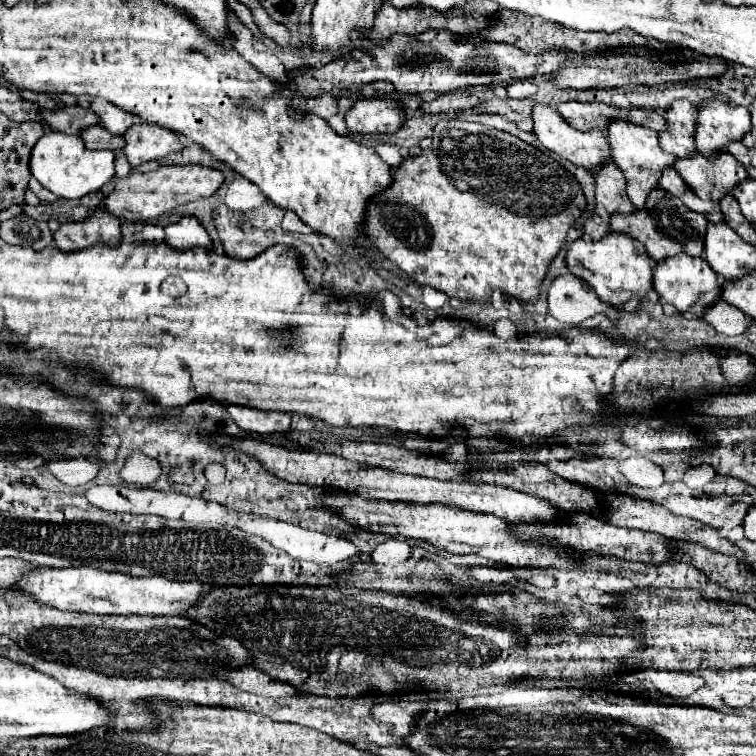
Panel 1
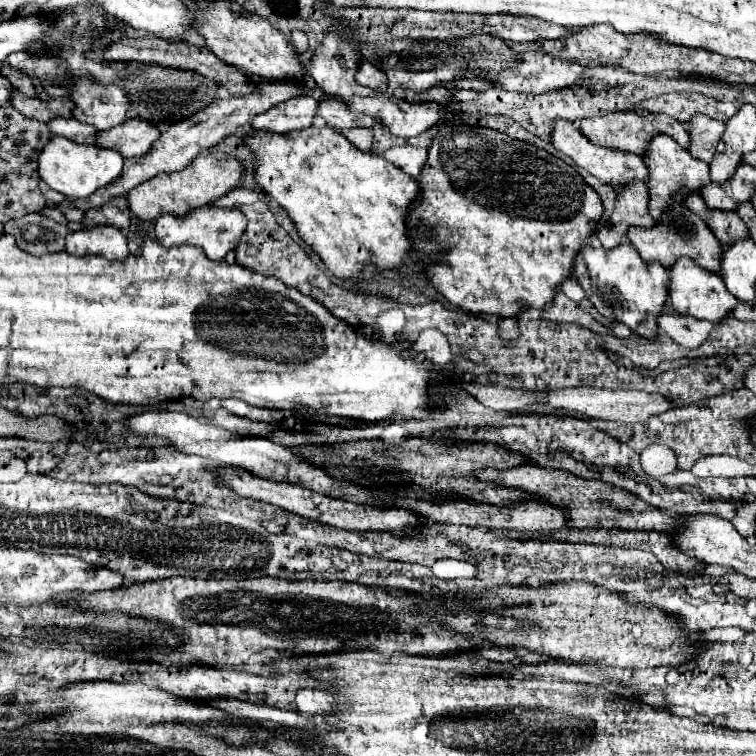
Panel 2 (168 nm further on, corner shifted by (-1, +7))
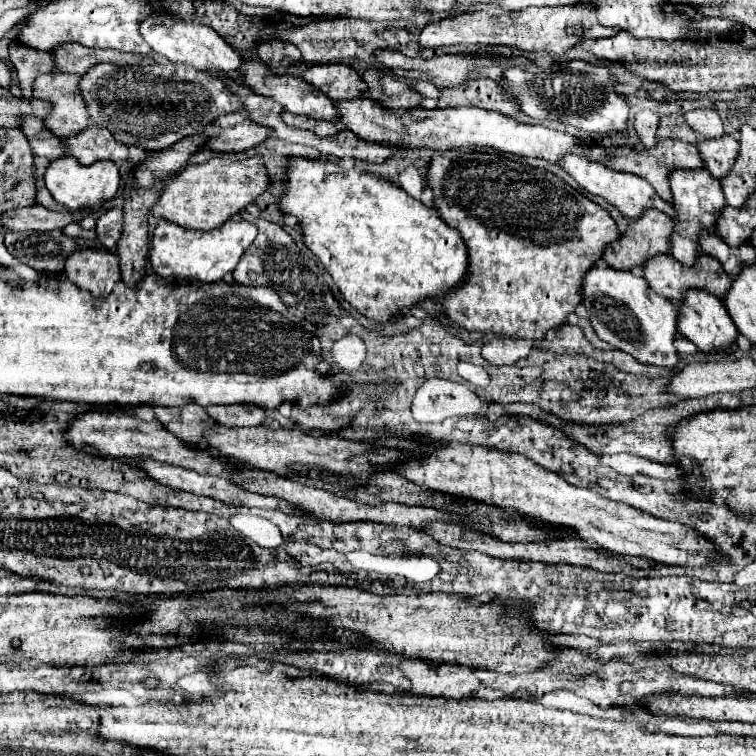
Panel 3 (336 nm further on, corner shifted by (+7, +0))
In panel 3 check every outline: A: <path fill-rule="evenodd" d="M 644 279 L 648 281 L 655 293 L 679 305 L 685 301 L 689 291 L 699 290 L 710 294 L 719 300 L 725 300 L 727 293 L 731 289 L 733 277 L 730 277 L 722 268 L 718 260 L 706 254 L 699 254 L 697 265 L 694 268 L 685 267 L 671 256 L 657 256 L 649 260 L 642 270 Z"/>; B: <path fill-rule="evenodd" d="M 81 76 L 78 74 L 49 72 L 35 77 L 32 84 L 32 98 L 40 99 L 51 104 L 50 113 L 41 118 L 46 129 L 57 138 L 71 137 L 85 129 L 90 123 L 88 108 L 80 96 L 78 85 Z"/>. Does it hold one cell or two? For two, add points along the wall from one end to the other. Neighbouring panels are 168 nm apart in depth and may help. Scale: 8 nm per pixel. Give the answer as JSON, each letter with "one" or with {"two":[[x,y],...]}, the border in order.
{"A":"one","B":"one"}

